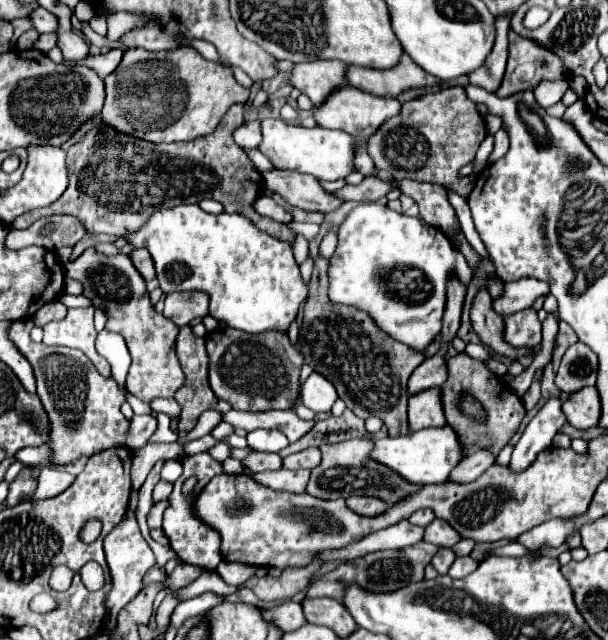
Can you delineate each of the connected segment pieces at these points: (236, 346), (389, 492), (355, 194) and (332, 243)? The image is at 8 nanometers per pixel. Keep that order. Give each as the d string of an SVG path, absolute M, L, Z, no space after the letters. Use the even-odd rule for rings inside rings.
M221 327L207 333L205 341L211 359L209 383L213 393L237 411L293 409L299 403L299 371L303 355L289 343L289 337L285 333L277 333L277 343L275 333L255 335L255 349L249 349L249 337L251 335L245 331L235 331L231 327ZM231 375L237 377L231 379Z
M351 439L343 443L333 445L321 445L323 461L311 471L311 481L307 485L307 493L319 499L337 499L337 497L351 497L351 495L367 495L383 499L389 507L399 503L399 499L405 499L407 495L417 493L423 487L415 487L415 483L407 483L405 479L399 479L389 467L381 467L381 463L375 463L371 459L371 447L375 443L371 439Z
M365 177L359 185L345 185L335 195L345 201L379 201L385 199L389 191L393 191L397 185L393 179L381 179L381 177Z
M327 233L319 245L319 255L325 257L325 259L331 259L331 255L333 255L336 247L337 235L335 233Z

